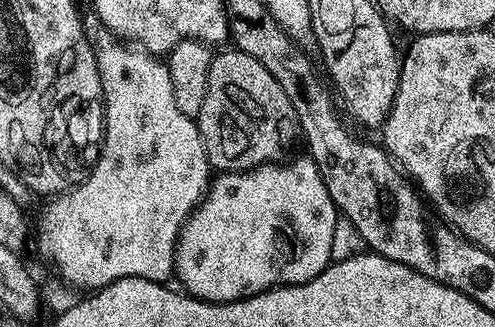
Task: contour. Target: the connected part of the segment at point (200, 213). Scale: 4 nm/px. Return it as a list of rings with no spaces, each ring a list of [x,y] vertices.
[[[302,154],[299,160],[294,160],[291,164],[286,163],[261,164],[260,167],[252,168],[248,172],[223,172],[211,179],[205,196],[182,225],[182,233],[178,235],[178,245],[174,248],[176,280],[183,284],[181,287],[194,299],[209,300],[212,304],[227,304],[233,300],[243,300],[249,296],[267,292],[270,288],[280,288],[284,284],[306,284],[332,263],[330,256],[332,254],[333,230],[340,219],[340,213],[328,194],[328,186],[324,186],[324,178],[320,178],[320,170],[316,170],[309,155]]]

